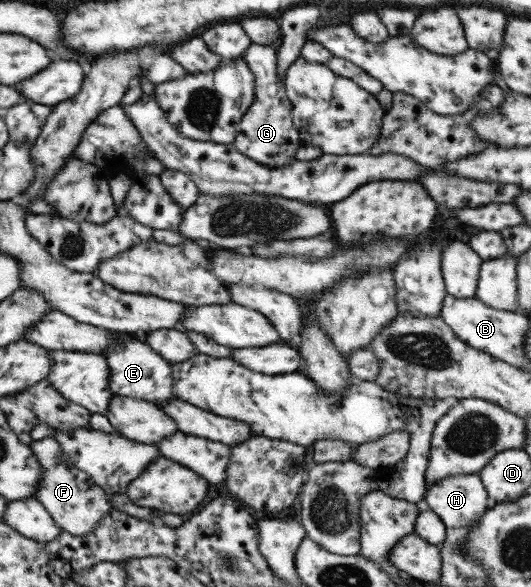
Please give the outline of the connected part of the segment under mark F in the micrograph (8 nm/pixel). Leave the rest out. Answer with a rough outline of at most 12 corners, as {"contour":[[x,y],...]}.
{"contour":[[56,439],[33,441],[35,497],[74,537],[113,509],[86,472],[61,460]]}

